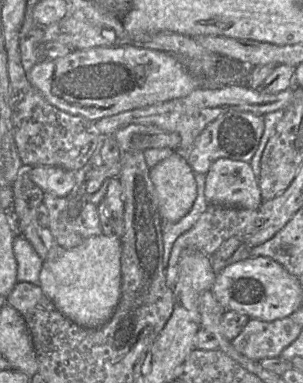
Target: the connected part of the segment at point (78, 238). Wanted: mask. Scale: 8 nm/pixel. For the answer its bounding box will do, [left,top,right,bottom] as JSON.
[43,193,102,249]

